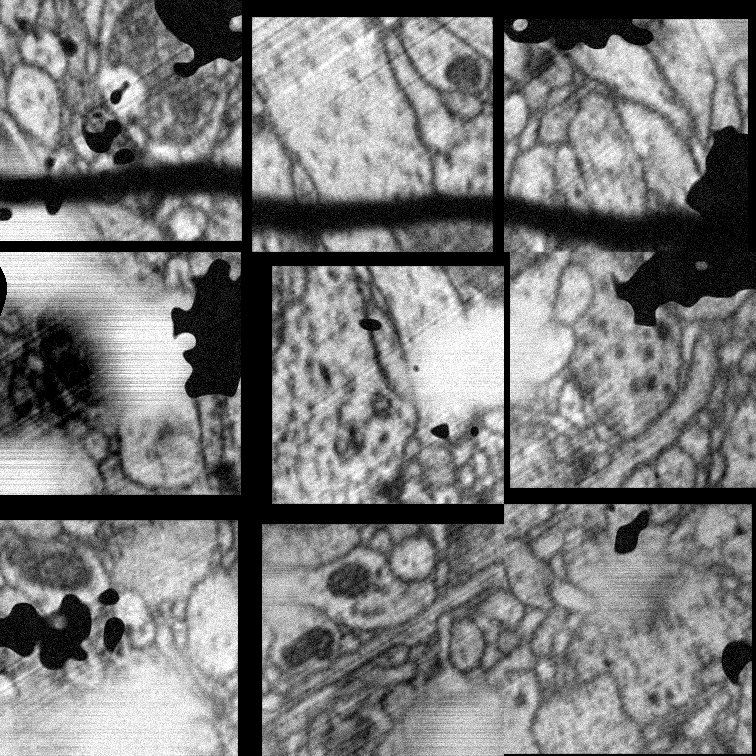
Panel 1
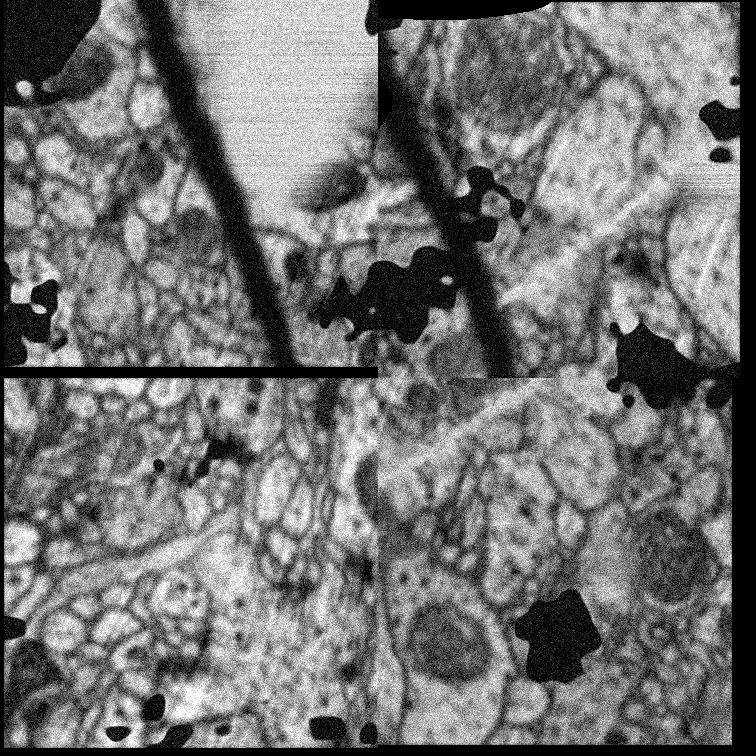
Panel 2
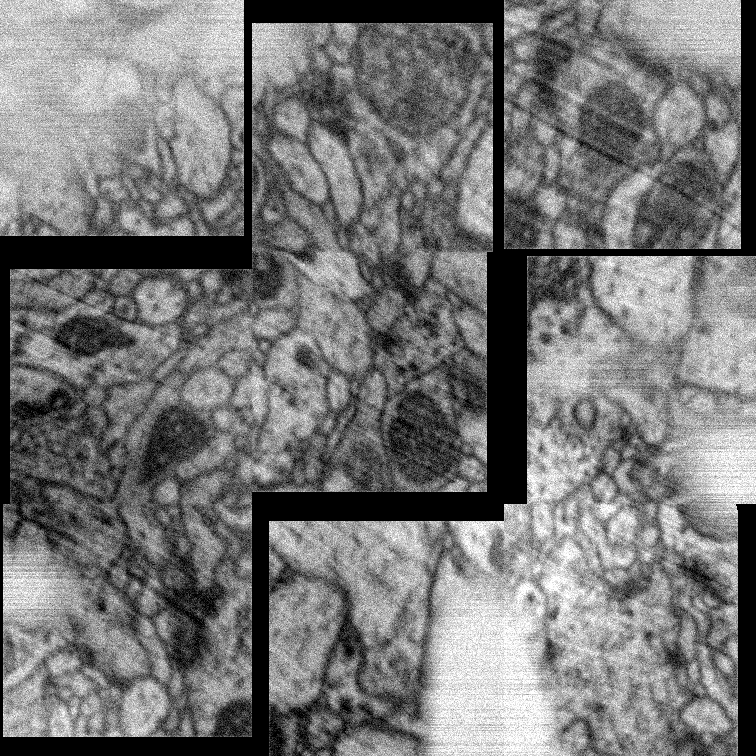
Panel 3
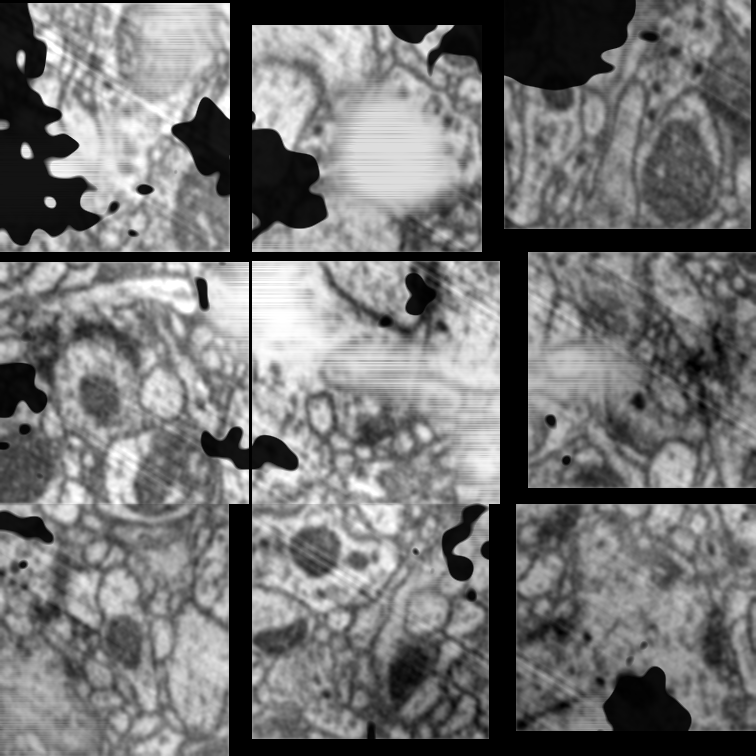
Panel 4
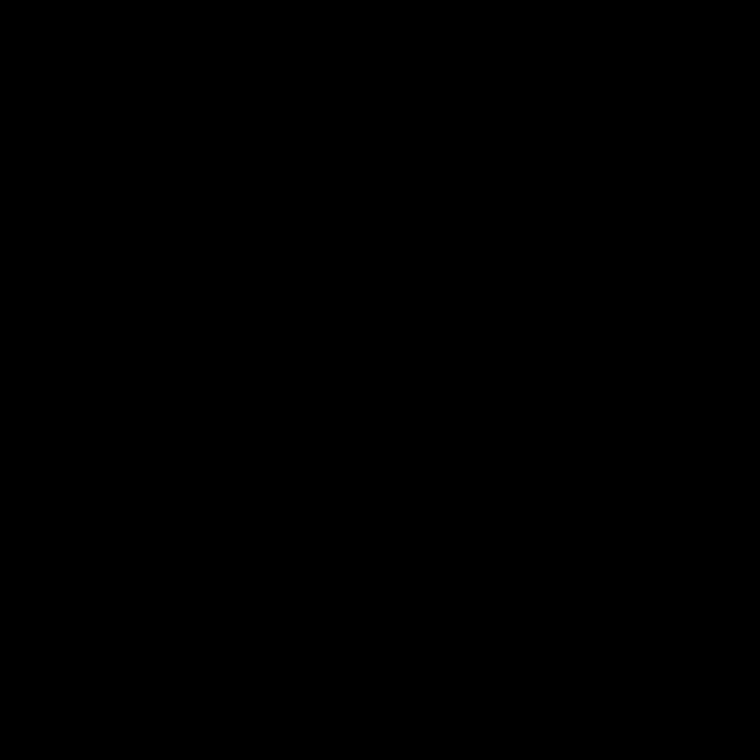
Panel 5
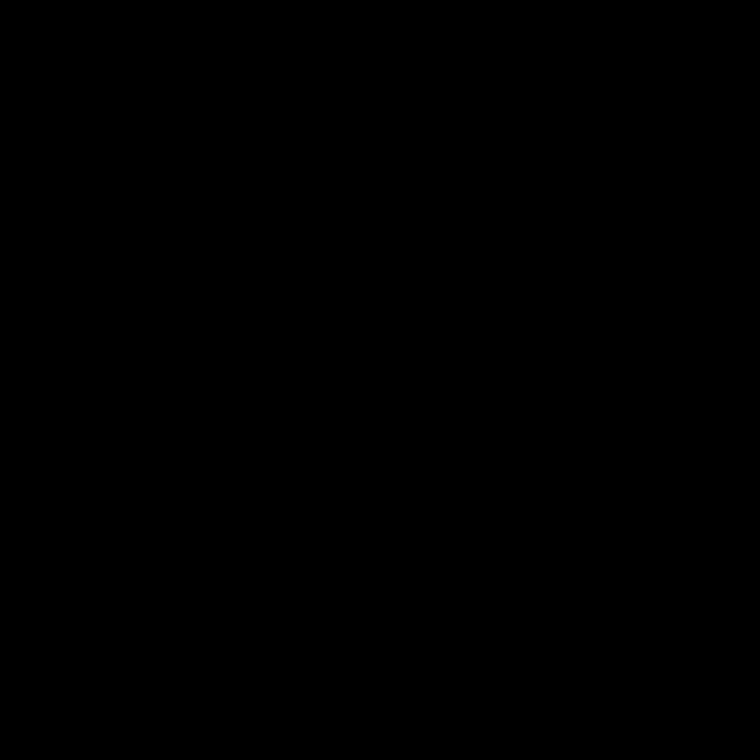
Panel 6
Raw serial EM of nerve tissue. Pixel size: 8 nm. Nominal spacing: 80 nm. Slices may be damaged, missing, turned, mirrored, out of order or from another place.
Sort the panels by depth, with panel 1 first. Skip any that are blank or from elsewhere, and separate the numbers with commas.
1, 2, 3, 4

